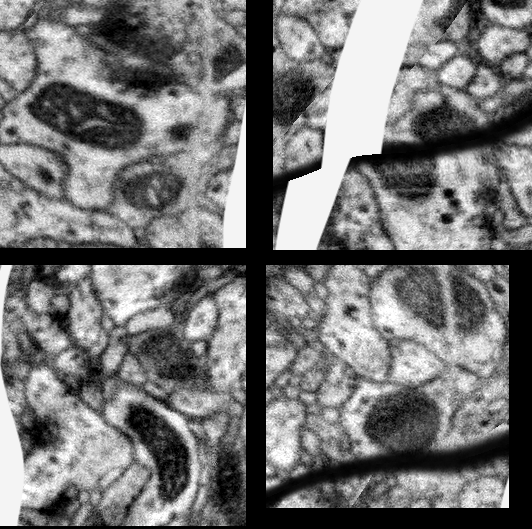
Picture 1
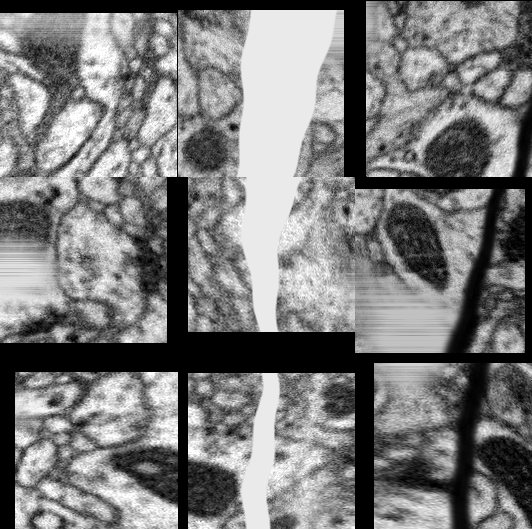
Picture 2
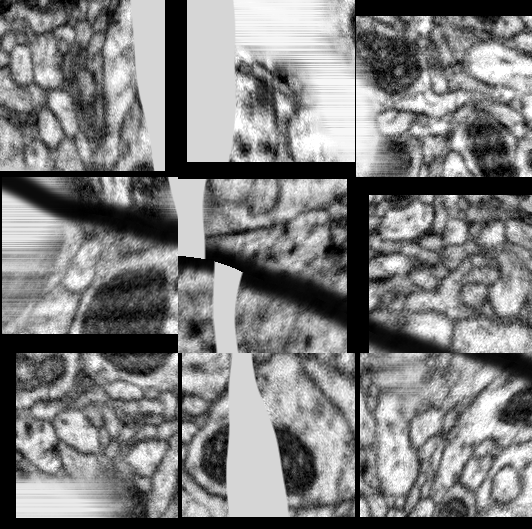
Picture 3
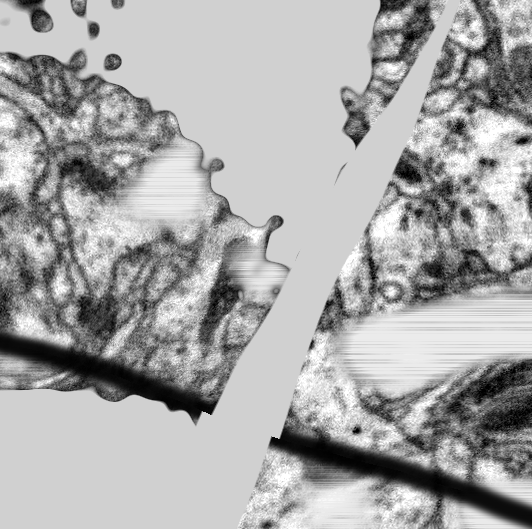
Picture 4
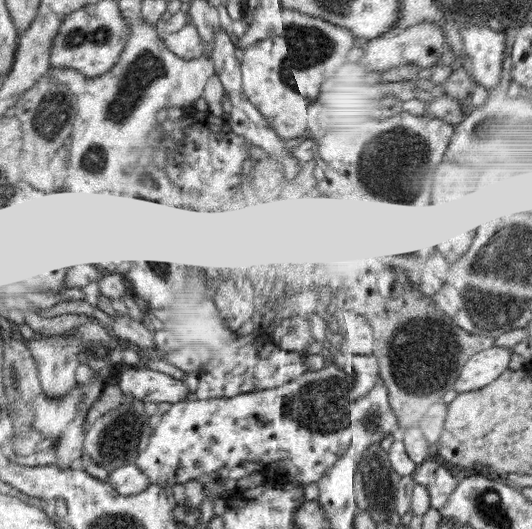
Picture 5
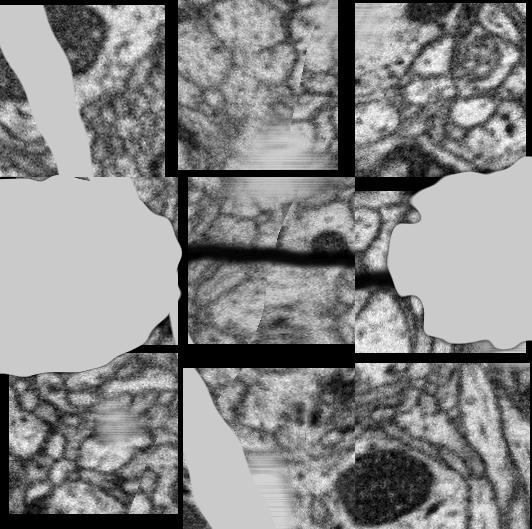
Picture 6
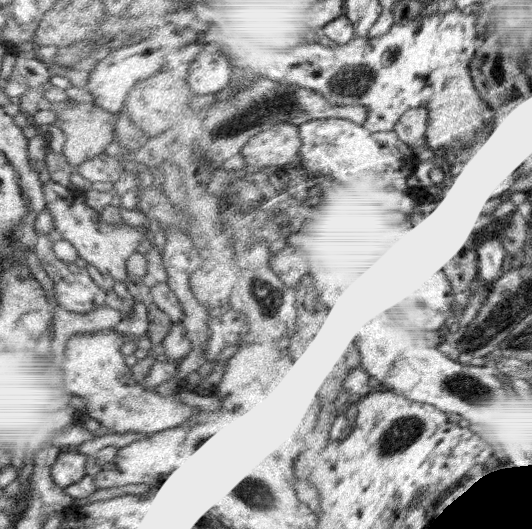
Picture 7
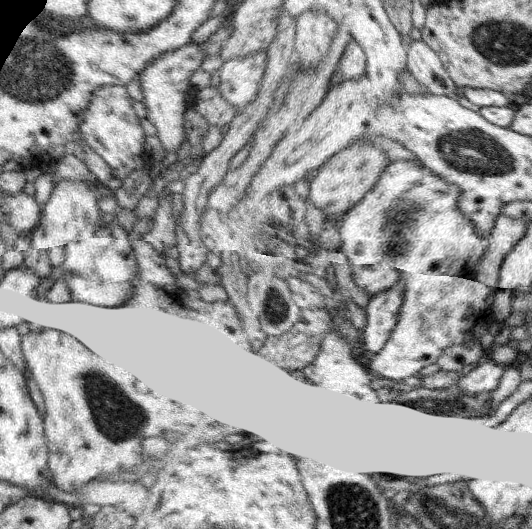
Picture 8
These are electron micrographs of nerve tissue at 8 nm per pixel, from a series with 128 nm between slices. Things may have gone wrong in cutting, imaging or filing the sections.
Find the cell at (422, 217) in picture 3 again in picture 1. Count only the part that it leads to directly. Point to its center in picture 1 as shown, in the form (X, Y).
(86, 320)

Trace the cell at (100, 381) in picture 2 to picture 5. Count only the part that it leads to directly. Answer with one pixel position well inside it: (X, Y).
(187, 44)

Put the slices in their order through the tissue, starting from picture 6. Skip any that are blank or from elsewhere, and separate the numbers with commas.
6, 4, 7, 8, 2, 1, 5, 3

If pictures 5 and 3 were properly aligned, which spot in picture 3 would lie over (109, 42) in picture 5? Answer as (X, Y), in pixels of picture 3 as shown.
(501, 404)

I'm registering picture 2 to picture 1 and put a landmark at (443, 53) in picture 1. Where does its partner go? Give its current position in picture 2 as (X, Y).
(488, 69)

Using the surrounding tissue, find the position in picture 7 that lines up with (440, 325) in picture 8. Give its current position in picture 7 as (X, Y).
(401, 211)

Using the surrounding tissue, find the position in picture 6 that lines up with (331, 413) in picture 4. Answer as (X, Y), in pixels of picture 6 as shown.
(393, 374)

